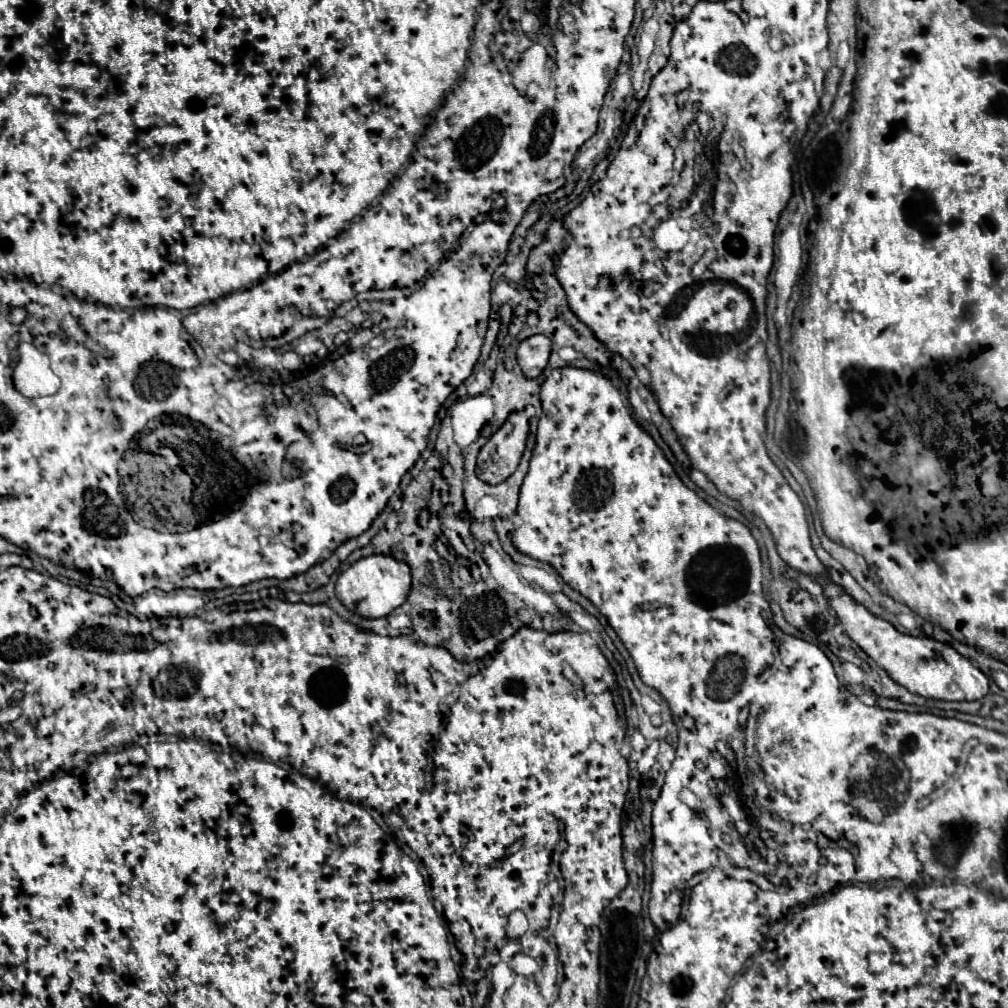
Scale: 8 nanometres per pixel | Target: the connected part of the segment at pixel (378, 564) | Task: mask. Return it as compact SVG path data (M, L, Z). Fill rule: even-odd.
M371 554L367 558L357 560L351 564L337 580L335 594L337 598L351 608L353 612L359 612L365 618L383 618L395 608L399 608L411 590L411 568L407 562L395 560L387 554Z

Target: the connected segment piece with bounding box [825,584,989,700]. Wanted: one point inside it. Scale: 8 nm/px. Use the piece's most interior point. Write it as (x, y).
(932, 669)

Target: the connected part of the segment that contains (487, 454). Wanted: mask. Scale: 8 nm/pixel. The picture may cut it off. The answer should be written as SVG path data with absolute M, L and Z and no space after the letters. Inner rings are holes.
M511 412L505 424L487 440L477 458L477 476L487 484L507 480L519 466L529 434L529 420L523 412Z

